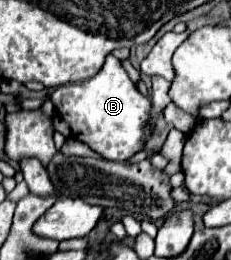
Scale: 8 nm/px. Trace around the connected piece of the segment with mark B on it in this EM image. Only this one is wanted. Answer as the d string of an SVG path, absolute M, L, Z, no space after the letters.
M113 55L107 57L103 69L95 77L57 87L51 93L51 101L57 115L71 125L73 137L107 161L129 161L145 147L155 131L155 125L151 125L149 119L151 101L137 91L135 83L121 67L121 61Z

